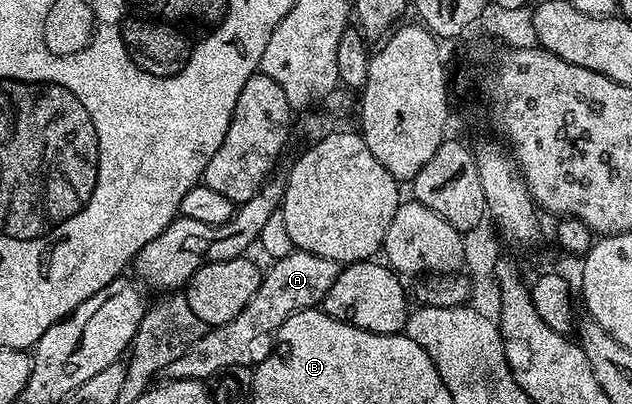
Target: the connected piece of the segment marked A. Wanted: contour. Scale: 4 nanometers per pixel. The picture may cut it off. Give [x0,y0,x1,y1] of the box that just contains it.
[165,251,341,381]

